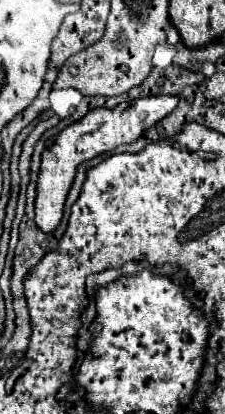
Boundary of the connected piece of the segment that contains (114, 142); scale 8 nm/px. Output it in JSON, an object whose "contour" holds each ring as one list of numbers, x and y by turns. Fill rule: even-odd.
{"contour":[[155,95,155,97,143,97,135,99,133,103,119,105,115,109,95,109,89,111,81,121,69,125,63,129,55,143,43,151,41,159,41,173,37,181,37,199,35,199,35,223,41,231,53,233,63,217,63,205,67,199,67,193,71,189,71,183,75,179,77,167,83,161,89,161,105,151,113,151,117,145,127,145,137,141,143,131,155,127,159,119,167,117,171,111,175,111,179,99,171,95]]}

